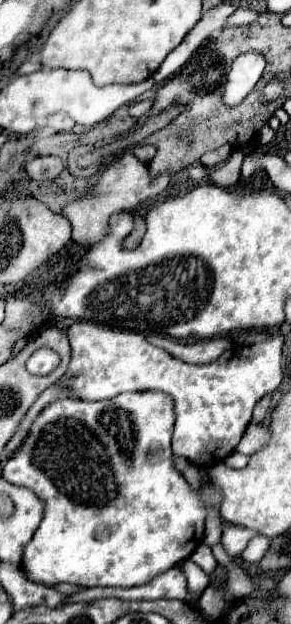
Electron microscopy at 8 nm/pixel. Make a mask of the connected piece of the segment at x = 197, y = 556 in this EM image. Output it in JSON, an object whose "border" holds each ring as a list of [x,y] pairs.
{"border":[[[200,544],[200,546],[192,552],[190,560],[194,560],[206,574],[212,574],[214,568],[216,568],[216,560],[214,560],[214,556],[212,556],[212,552],[210,552],[210,546],[206,546],[206,544]]]}

